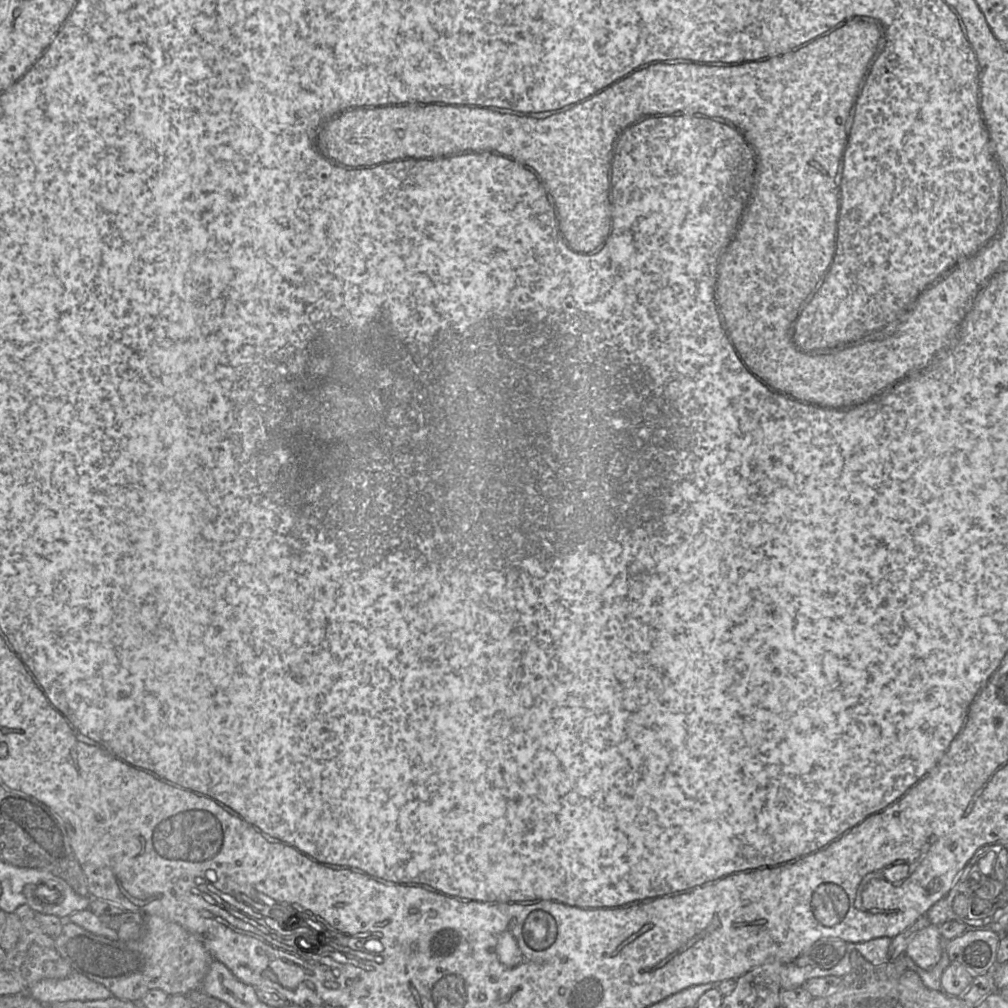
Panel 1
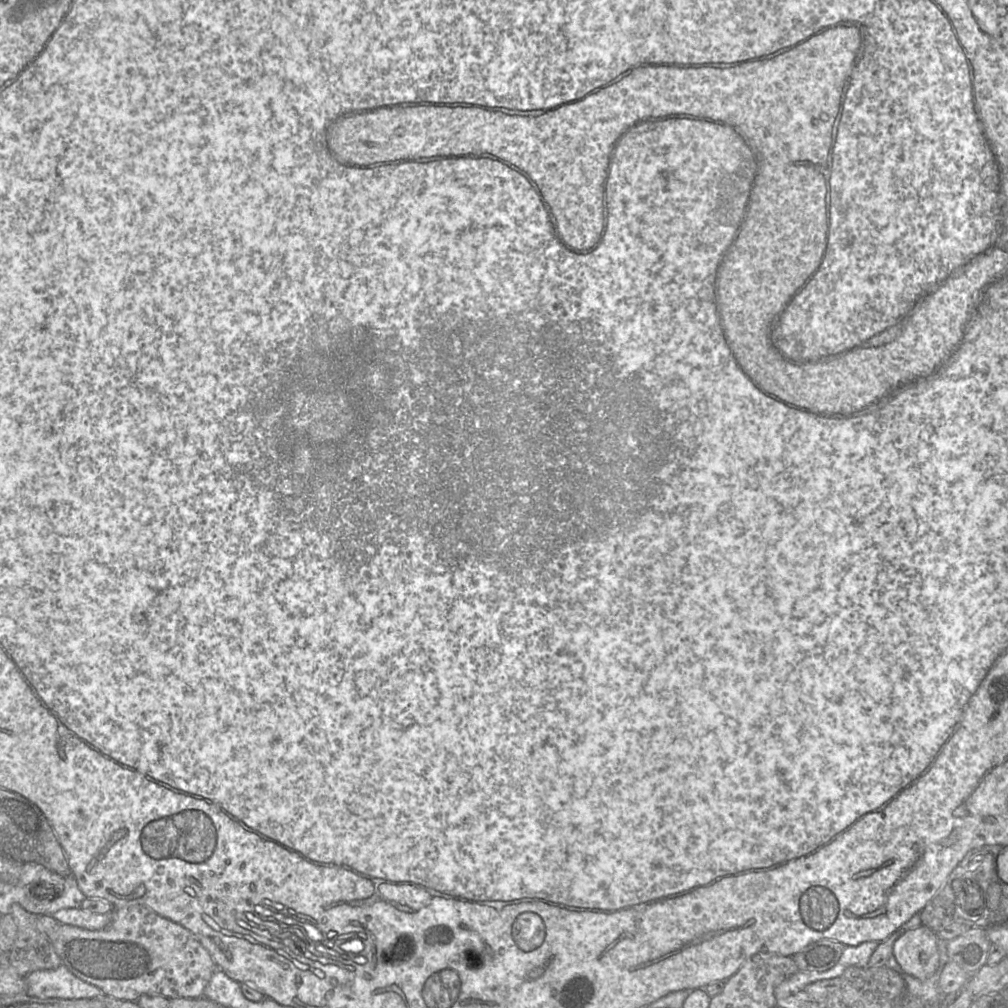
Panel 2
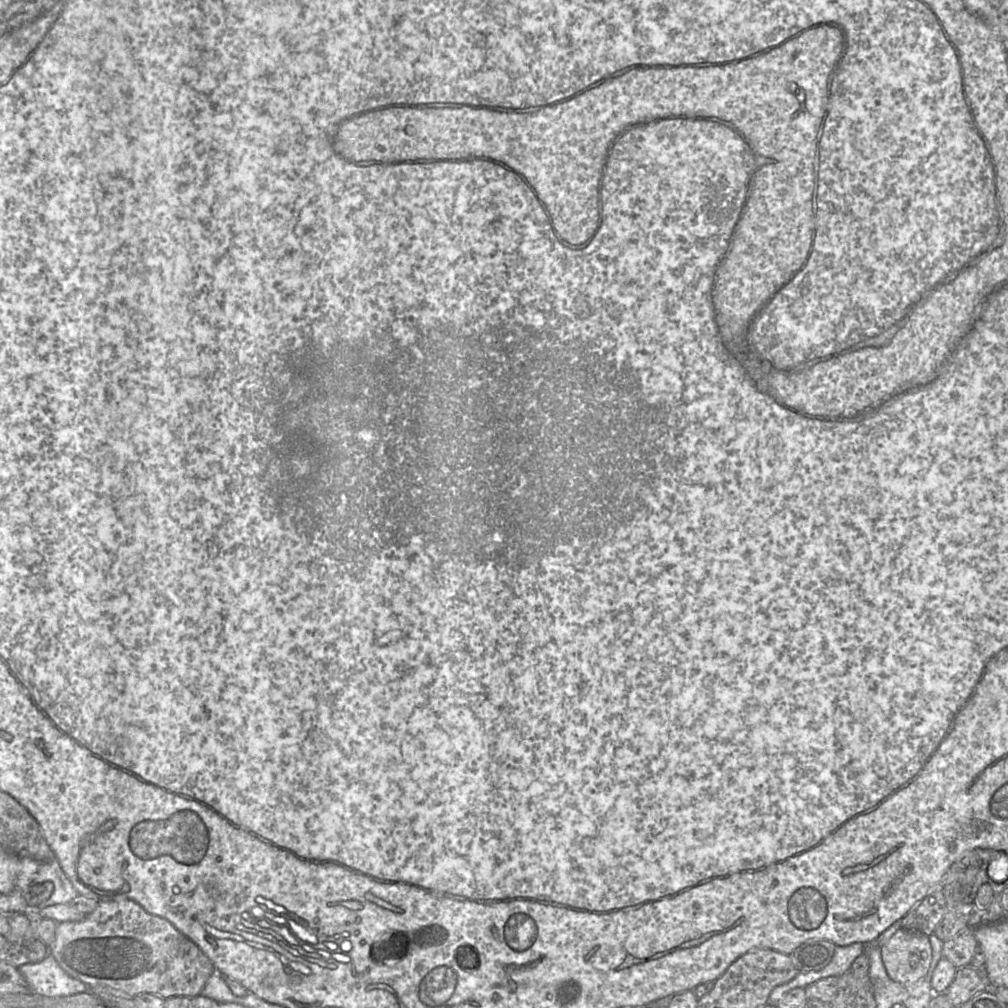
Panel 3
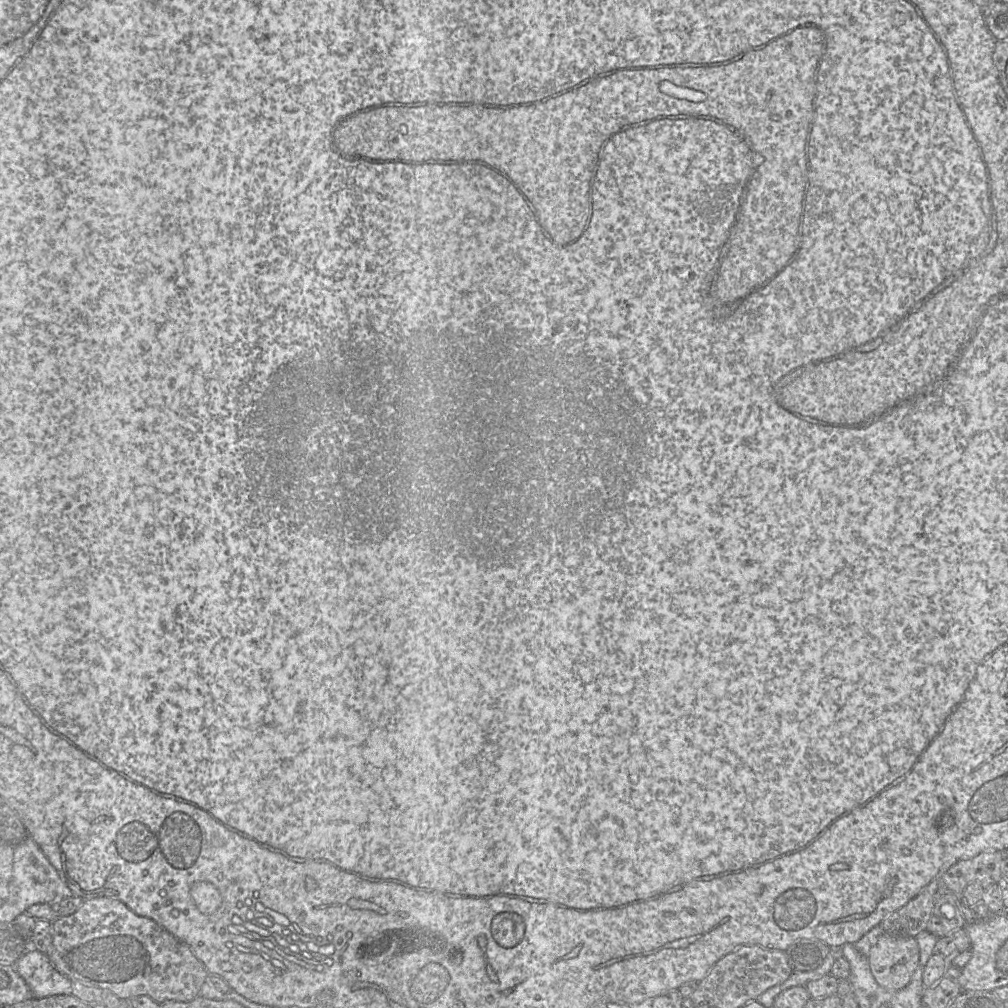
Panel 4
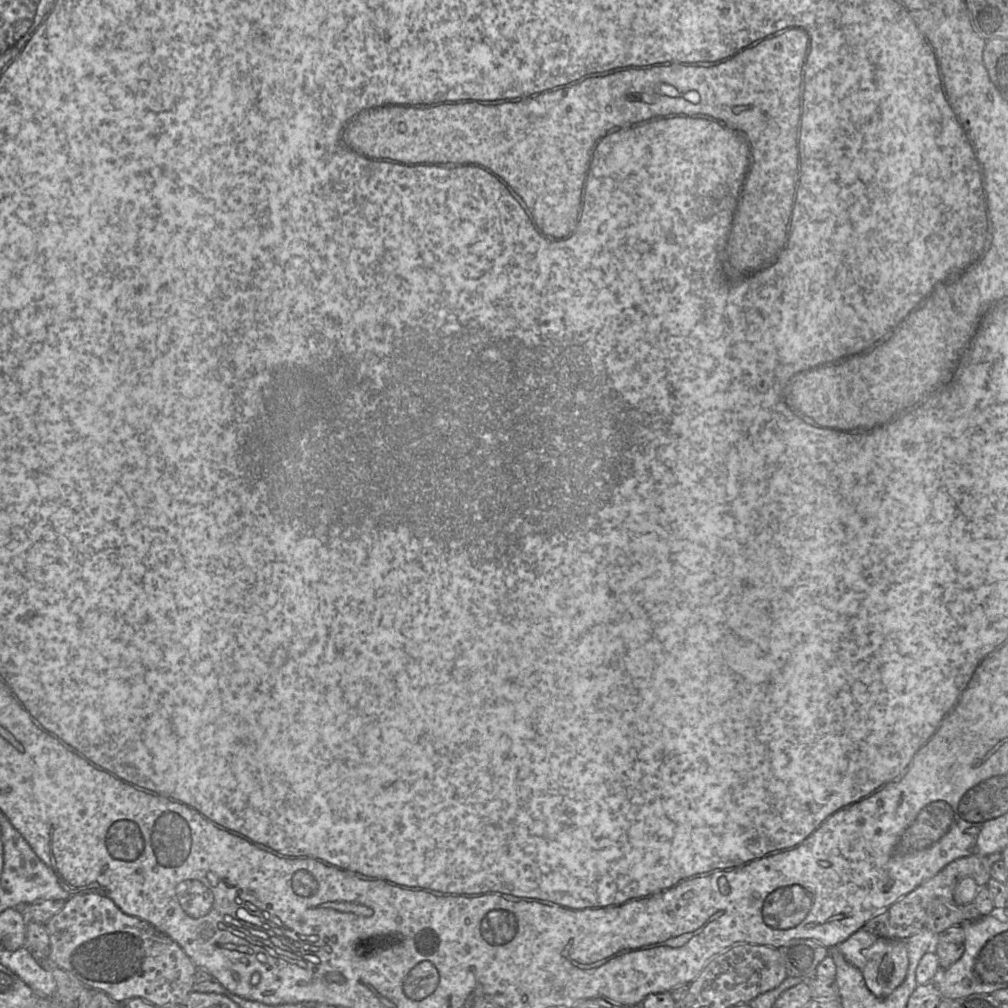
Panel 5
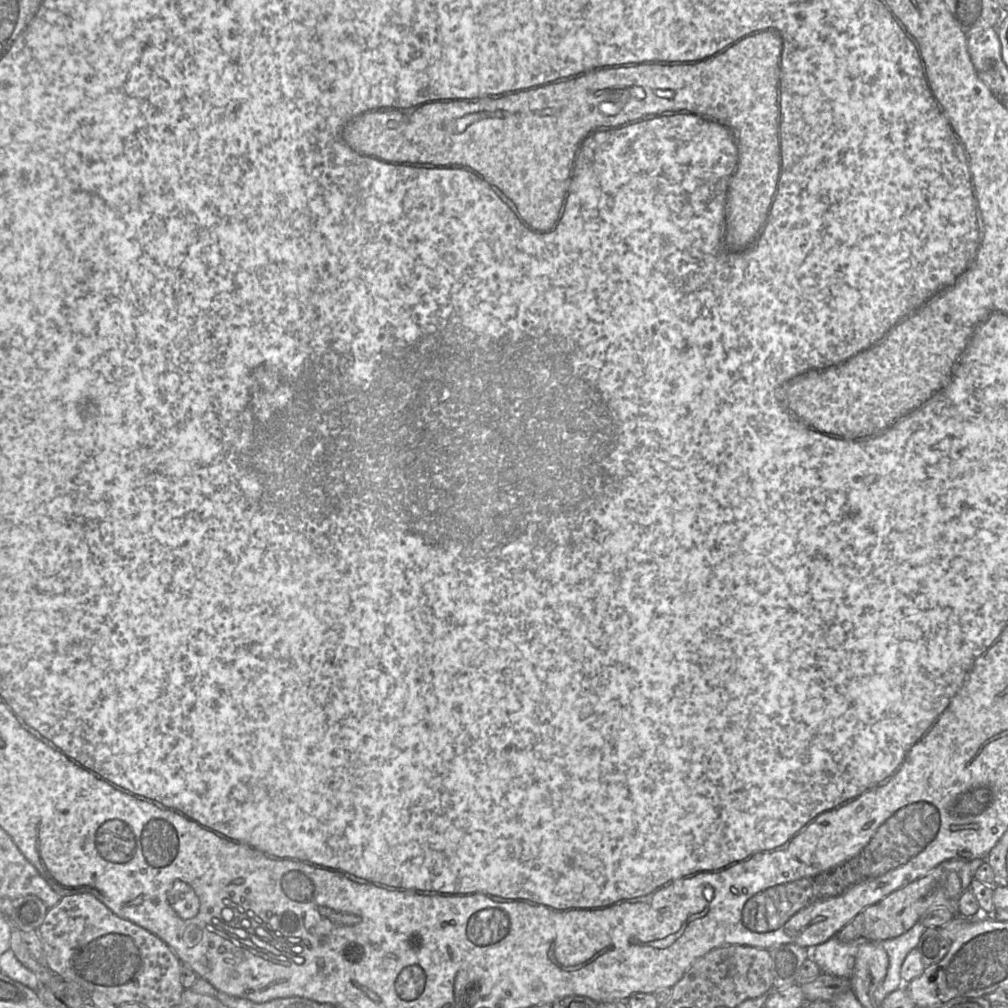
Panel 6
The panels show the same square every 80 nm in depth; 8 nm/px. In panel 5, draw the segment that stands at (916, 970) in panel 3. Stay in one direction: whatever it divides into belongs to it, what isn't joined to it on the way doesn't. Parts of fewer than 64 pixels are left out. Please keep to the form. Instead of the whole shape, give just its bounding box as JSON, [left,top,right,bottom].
[831,929,909,998]

